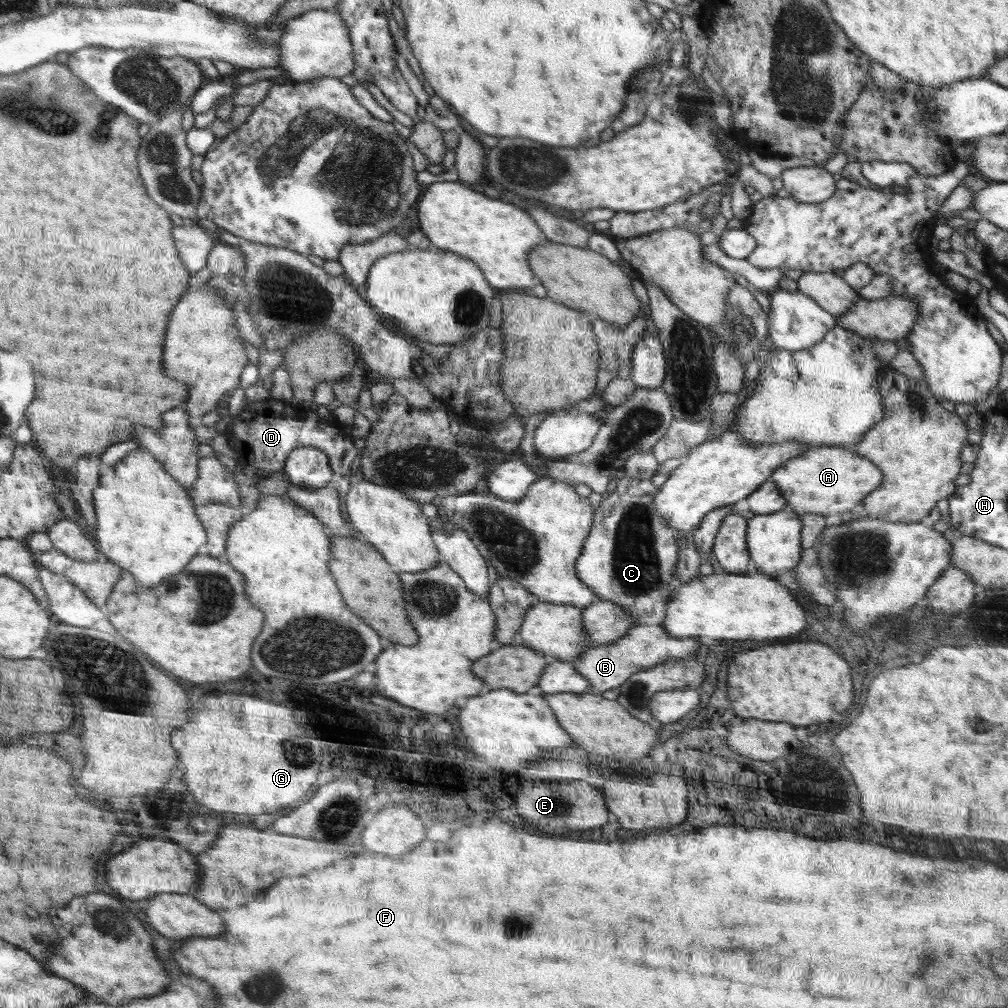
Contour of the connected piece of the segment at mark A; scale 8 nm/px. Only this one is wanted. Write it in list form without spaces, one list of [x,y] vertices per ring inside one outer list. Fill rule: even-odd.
[[[815,446],[787,460],[770,477],[794,513],[827,516],[852,511],[868,492],[881,486],[883,472],[865,456],[850,452],[843,446]]]

